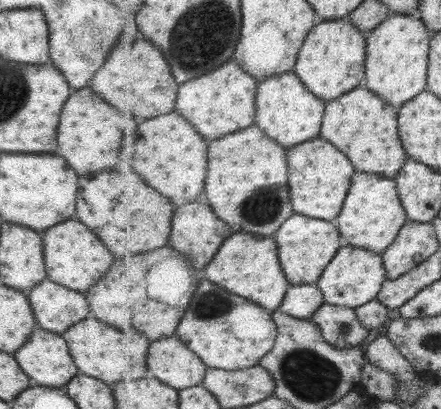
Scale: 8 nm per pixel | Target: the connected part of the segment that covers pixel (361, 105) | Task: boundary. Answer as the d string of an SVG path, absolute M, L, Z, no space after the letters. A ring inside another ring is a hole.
M362 85L326 103L320 136L332 142L339 150L344 151L357 171L375 173L383 175L387 179L395 179L409 159L404 143L400 139L398 118L399 109L395 105Z

